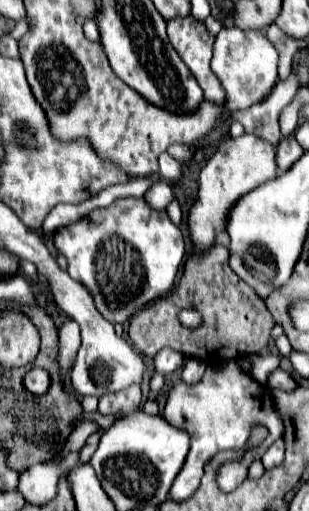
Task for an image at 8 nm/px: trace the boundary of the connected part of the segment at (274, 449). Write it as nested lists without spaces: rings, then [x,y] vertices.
[[[282,438],[276,440],[268,452],[262,456],[262,464],[264,464],[264,470],[272,470],[276,466],[280,466],[284,462],[285,455],[285,443]]]

